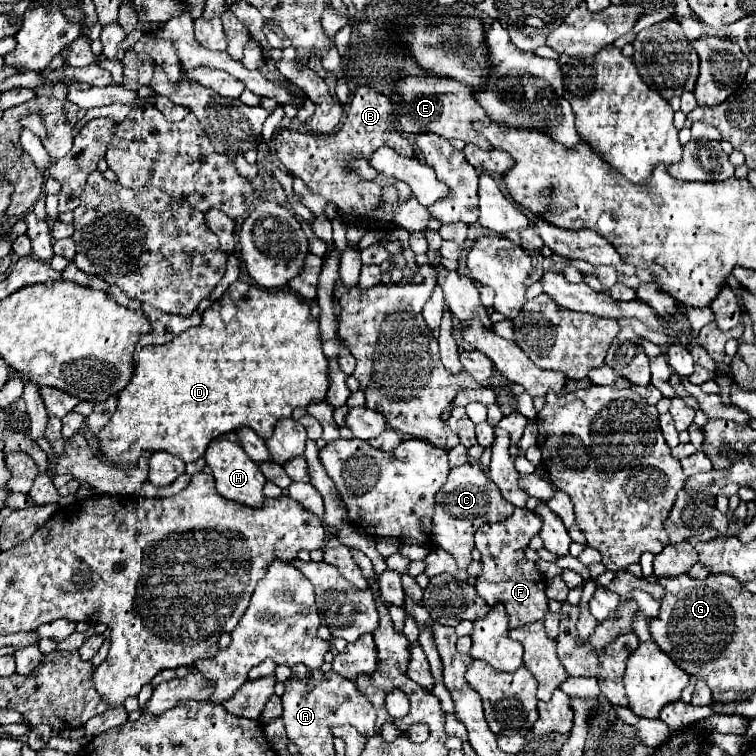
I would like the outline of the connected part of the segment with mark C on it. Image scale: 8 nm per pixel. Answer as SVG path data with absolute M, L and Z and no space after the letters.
M465 463L461 467L455 467L449 471L449 477L445 485L439 489L435 497L435 513L433 513L433 541L449 551L459 569L467 569L473 551L473 533L483 525L491 521L503 521L513 513L513 505L509 505L497 485L489 481L489 477L481 471L481 465L477 463Z

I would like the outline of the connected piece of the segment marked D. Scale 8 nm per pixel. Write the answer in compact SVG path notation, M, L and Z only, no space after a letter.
M233 283L221 295L221 299L213 301L211 307L205 309L205 313L201 315L201 323L197 327L191 327L185 333L173 337L171 343L149 345L149 347L141 349L141 359L139 359L139 363L137 363L137 367L133 371L133 377L131 377L129 385L119 393L117 411L111 415L109 423L101 429L101 433L97 437L99 437L99 443L101 443L103 455L109 461L113 461L113 463L135 465L139 461L141 451L145 451L145 449L149 449L149 451L167 451L167 453L183 459L185 463L189 463L189 461L195 461L195 459L203 457L203 453L205 453L207 445L211 443L211 439L215 439L221 433L235 431L241 425L251 427L261 439L269 439L271 433L273 433L273 429L275 429L275 423L279 419L291 417L291 413L293 413L295 407L305 407L309 403L323 401L325 395L327 395L327 389L329 389L329 359L323 353L323 339L321 339L321 331L319 331L319 319L311 319L311 315L309 315L309 303L303 301L293 291L283 291L283 289L279 289L279 291L267 291L267 289L261 289L261 287L255 287L255 285Z

